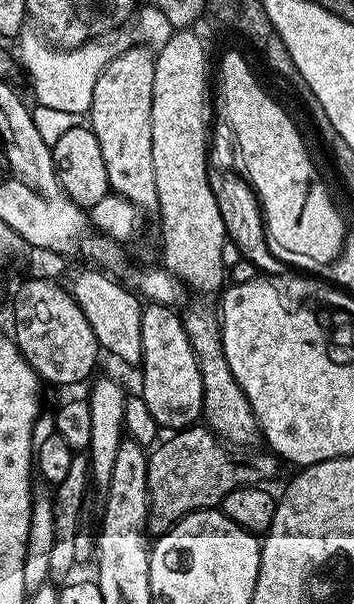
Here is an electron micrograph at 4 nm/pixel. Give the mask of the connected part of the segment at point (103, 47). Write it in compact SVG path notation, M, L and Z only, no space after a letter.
M26 29L19 36L21 43L21 63L33 82L33 95L36 102L47 109L60 109L63 113L84 116L89 110L95 81L103 73L106 65L113 60L115 47L108 43L108 38L90 39L81 47L58 49L50 45L36 30Z

